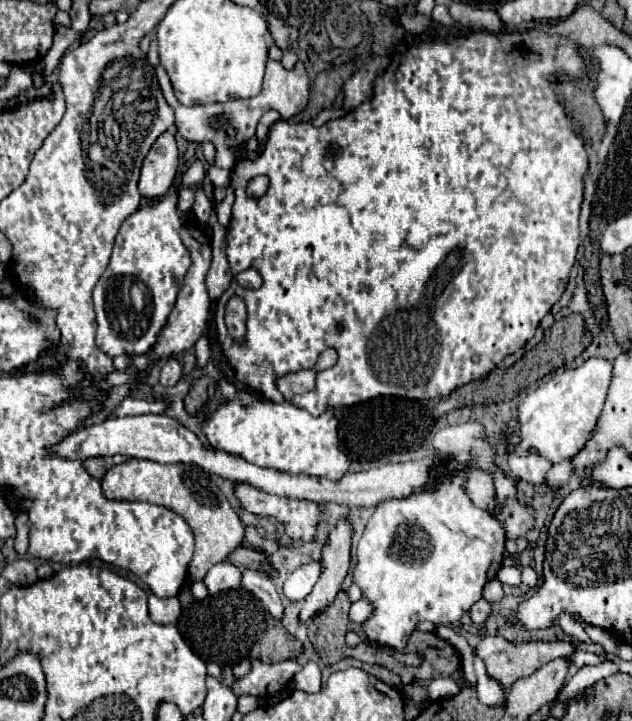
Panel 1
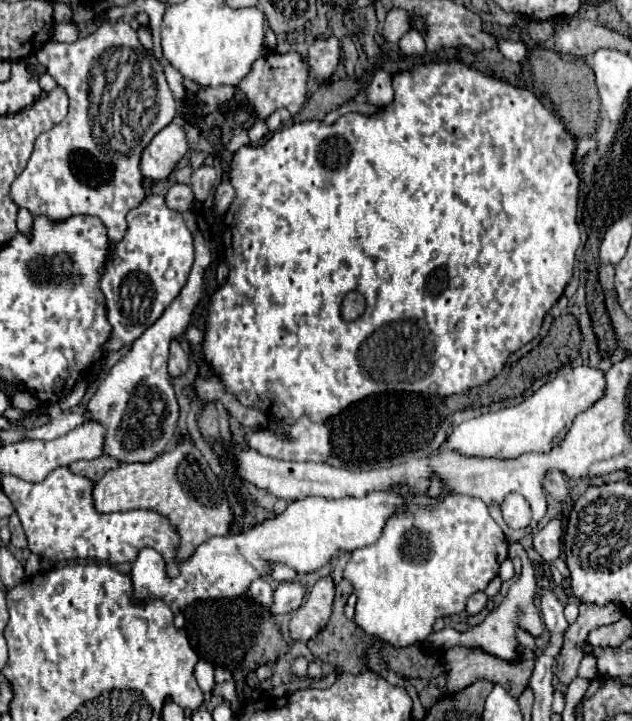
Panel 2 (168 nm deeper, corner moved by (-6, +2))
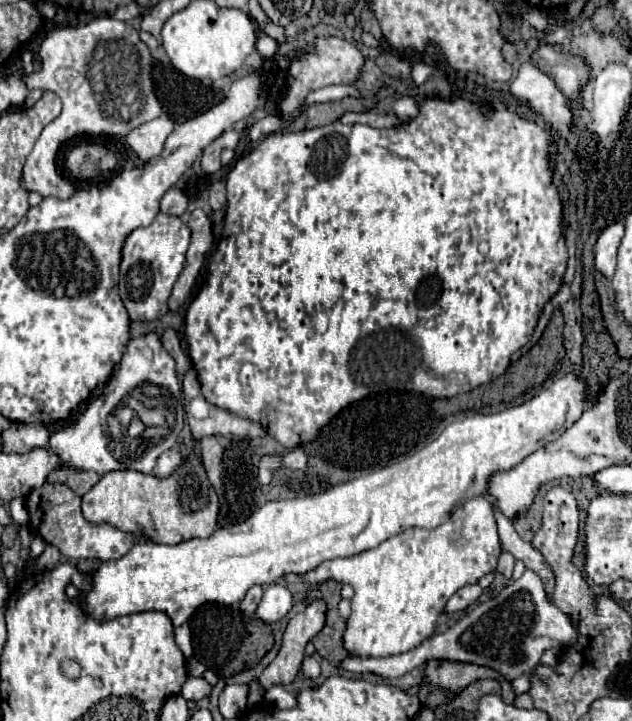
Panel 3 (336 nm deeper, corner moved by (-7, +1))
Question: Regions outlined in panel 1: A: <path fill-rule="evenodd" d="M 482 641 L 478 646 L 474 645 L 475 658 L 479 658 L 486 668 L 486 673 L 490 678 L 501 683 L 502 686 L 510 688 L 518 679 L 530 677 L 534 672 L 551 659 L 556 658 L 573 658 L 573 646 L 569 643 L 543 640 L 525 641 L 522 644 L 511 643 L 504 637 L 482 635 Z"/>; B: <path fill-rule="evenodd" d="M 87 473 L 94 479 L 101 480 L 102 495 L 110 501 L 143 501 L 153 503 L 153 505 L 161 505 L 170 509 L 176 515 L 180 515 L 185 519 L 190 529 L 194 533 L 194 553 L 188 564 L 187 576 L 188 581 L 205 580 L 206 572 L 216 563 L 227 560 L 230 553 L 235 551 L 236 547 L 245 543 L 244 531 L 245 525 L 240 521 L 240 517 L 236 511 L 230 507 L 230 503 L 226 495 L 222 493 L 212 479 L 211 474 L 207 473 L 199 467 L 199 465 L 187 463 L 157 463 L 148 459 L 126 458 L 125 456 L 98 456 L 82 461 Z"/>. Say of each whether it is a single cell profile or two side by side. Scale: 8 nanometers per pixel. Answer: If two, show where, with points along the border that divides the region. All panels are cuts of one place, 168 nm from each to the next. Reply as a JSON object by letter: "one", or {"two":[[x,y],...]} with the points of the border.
{"A":"one","B":{"two":[[127,459],[114,464],[101,477],[101,480]]}}

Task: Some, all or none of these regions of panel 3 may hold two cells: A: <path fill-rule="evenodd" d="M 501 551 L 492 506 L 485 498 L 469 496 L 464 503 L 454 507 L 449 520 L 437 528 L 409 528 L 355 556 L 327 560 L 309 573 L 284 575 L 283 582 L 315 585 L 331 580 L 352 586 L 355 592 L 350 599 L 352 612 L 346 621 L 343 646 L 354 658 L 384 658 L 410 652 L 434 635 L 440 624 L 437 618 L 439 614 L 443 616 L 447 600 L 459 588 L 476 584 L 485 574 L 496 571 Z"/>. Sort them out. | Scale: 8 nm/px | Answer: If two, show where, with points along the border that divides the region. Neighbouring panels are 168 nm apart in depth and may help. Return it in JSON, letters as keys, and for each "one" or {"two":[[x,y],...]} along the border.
{"A":"one"}

